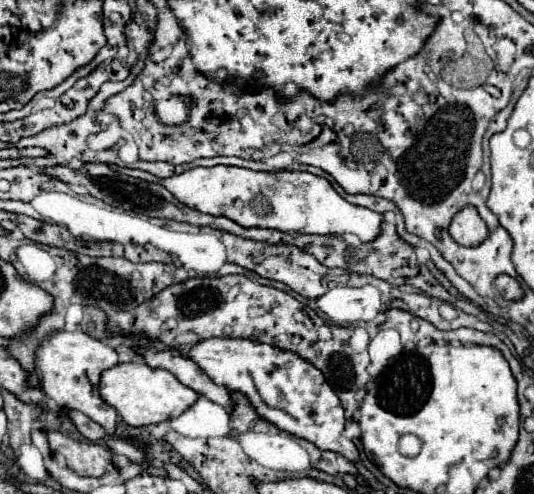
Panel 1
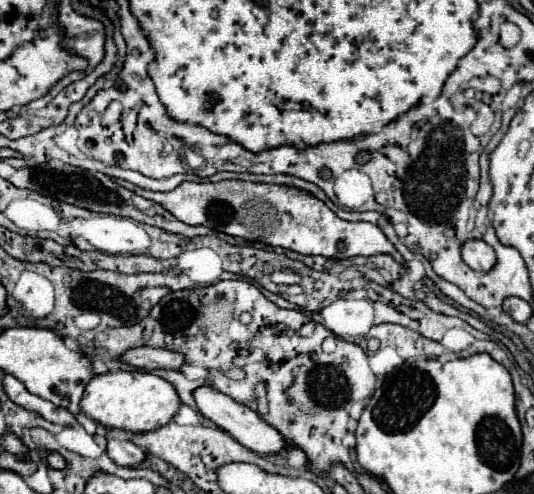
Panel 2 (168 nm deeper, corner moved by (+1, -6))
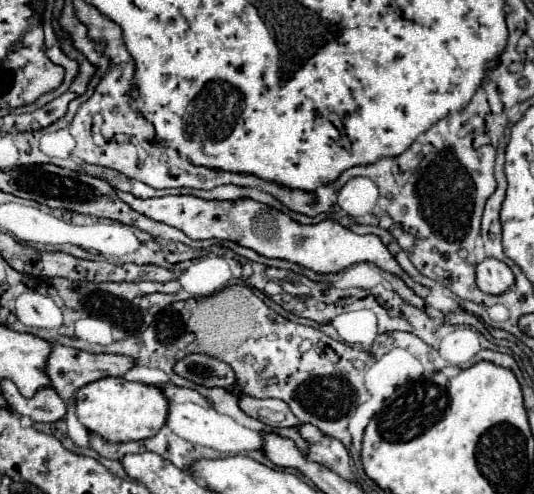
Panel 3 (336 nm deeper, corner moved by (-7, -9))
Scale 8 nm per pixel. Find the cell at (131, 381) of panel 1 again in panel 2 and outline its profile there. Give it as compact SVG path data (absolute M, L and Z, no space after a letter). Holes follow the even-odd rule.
M118 370L118 372L98 374L86 384L80 402L84 414L90 416L94 422L106 428L122 428L130 432L150 432L166 426L178 412L180 404L182 400L170 382L144 370L130 370L130 372Z

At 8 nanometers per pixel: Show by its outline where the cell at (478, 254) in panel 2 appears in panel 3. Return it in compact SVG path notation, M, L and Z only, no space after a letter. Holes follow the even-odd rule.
M486 259L476 267L478 289L486 295L502 295L514 285L514 273L498 259Z

